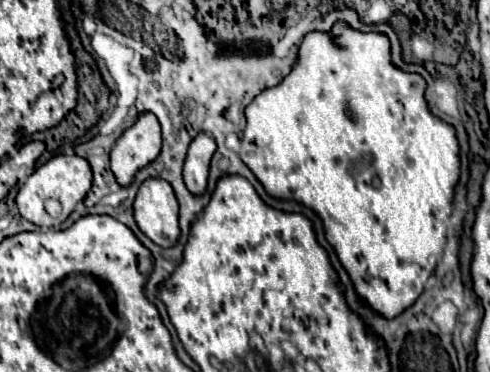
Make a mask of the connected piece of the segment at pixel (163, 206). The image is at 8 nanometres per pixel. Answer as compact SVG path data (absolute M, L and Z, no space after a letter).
M147 179L133 203L139 229L157 245L173 247L181 235L179 203L163 179Z

